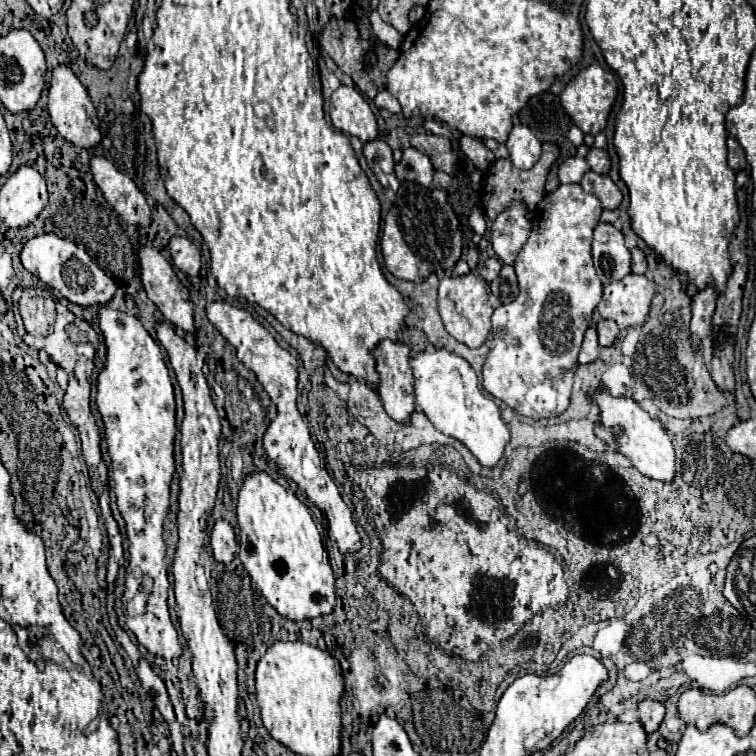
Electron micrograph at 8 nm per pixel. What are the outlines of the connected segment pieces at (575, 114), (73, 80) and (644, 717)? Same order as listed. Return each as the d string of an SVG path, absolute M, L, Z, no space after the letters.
M594 63L594 65L580 69L576 73L576 77L570 83L566 83L564 91L560 93L560 103L562 103L564 111L570 115L570 119L574 121L574 125L578 125L584 133L596 135L596 133L604 131L604 127L606 127L606 119L616 101L616 93L618 93L616 77L610 71L604 71L600 65Z
M58 65L52 71L50 93L48 93L48 113L50 113L50 119L52 119L52 123L56 127L56 131L64 139L74 143L76 147L92 149L102 139L100 129L98 129L96 109L94 109L94 105L92 105L92 101L88 97L88 91L68 65Z
M646 699L638 703L638 711L640 711L640 723L644 725L646 733L654 733L664 719L664 705L660 701Z

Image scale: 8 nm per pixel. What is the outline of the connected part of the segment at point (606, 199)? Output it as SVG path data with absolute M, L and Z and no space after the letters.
M588 171L580 185L582 185L584 191L596 195L604 209L614 211L622 203L622 193L620 193L620 189L614 185L614 181L608 175L598 175L594 171Z

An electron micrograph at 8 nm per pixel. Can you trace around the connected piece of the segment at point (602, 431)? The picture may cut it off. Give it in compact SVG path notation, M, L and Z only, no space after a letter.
M600 389L594 391L592 399L600 407L600 425L596 425L596 435L626 455L648 479L672 483L676 477L676 455L666 429L630 397L612 397L608 391Z

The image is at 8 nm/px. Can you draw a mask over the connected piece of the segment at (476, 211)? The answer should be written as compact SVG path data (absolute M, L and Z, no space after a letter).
M474 207L469 216L469 224L474 232L478 233L482 237L485 235L488 226L486 217L482 209L480 209L479 207Z

